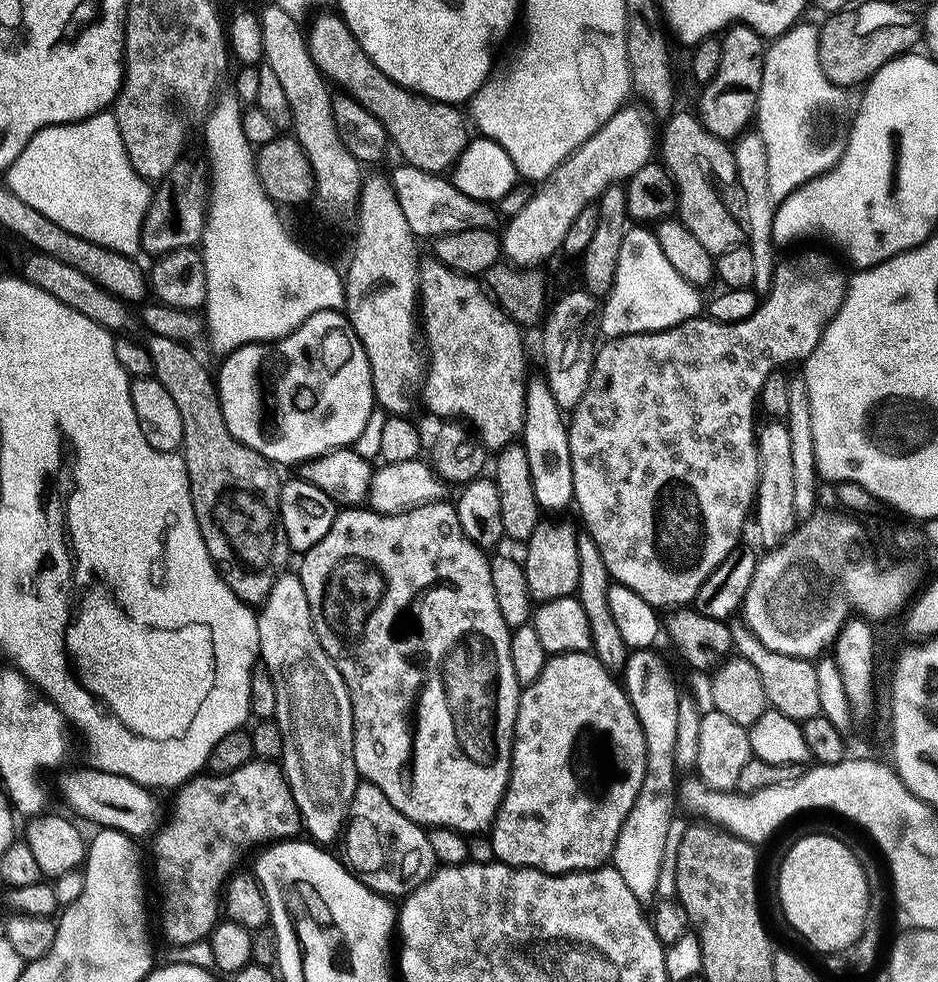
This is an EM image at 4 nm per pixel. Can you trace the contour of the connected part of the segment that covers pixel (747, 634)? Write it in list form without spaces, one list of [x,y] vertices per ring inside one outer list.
[[[733,623],[731,629],[739,659],[750,662],[750,666],[758,670],[762,678],[762,686],[766,686],[769,705],[775,711],[786,714],[786,718],[801,722],[821,715],[817,665],[813,661],[786,657],[768,650],[743,623]]]

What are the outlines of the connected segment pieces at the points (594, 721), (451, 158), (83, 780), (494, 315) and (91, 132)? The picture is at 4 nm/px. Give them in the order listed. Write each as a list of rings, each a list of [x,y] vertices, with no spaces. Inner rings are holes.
[[[565,652],[564,655],[553,655],[548,661],[546,670],[542,670],[542,678],[538,678],[538,682],[534,682],[529,688],[523,689],[520,698],[520,713],[518,714],[518,722],[516,723],[516,741],[514,742],[514,750],[512,751],[512,777],[508,783],[508,792],[504,795],[504,800],[500,804],[500,812],[496,815],[496,820],[492,823],[490,829],[490,839],[497,861],[501,864],[508,864],[511,868],[536,868],[539,872],[554,874],[555,876],[564,876],[568,872],[592,872],[596,868],[605,867],[605,865],[613,859],[616,843],[619,842],[619,836],[622,834],[623,827],[626,826],[627,819],[630,818],[631,811],[634,810],[635,803],[638,802],[643,782],[646,780],[646,774],[646,734],[643,733],[642,722],[639,721],[638,714],[635,713],[635,708],[631,704],[631,699],[625,691],[625,685],[621,683],[613,673],[609,672],[607,668],[602,666],[602,662],[595,654],[589,654],[588,652]]]
[[[338,14],[318,17],[313,22],[312,29],[310,27],[307,29],[306,35],[310,46],[310,54],[325,80],[335,85],[337,89],[340,87],[339,91],[341,93],[354,97],[359,104],[366,106],[366,110],[370,110],[370,114],[374,114],[374,118],[378,118],[378,122],[382,122],[382,126],[388,132],[388,139],[394,145],[395,151],[397,148],[404,155],[403,163],[407,167],[436,172],[437,170],[444,170],[440,168],[451,169],[460,161],[460,155],[468,149],[470,143],[470,135],[468,136],[470,124],[465,113],[463,116],[460,113],[463,111],[457,105],[437,104],[435,100],[428,100],[425,96],[418,96],[409,88],[398,86],[398,82],[386,78],[386,74],[382,74],[382,70],[378,70],[378,66],[372,64],[372,60],[364,53],[362,46],[348,28],[348,23]]]
[[[95,767],[80,768],[77,772],[65,771],[60,780],[60,792],[72,812],[84,820],[97,824],[97,829],[112,829],[124,832],[131,838],[153,835],[156,824],[156,800],[149,789],[143,788],[124,776],[102,772]],[[68,772],[68,773],[67,773]],[[156,824],[156,825],[155,825]],[[153,827],[153,828],[152,828]]]
[[[436,258],[425,259],[420,270],[422,328],[426,340],[432,343],[430,363],[422,384],[424,404],[444,422],[463,422],[478,437],[489,453],[498,454],[503,448],[523,437],[528,397],[528,360],[524,357],[522,328],[503,312],[496,300],[482,287],[479,279],[456,272]]]
[[[111,111],[99,112],[96,116],[91,116],[90,119],[83,120],[80,124],[63,124],[57,128],[42,130],[32,139],[30,146],[26,146],[26,150],[22,150],[18,162],[14,162],[14,166],[8,169],[6,173],[6,183],[9,188],[11,188],[13,184],[16,184],[16,187],[11,189],[13,194],[16,195],[17,192],[20,192],[17,198],[22,202],[26,202],[34,210],[41,212],[46,218],[50,218],[50,222],[62,226],[62,230],[66,230],[78,238],[86,238],[86,242],[92,242],[106,250],[117,252],[123,256],[136,258],[141,255],[144,220],[147,218],[147,214],[151,209],[154,188],[149,181],[143,180],[134,170],[134,166],[126,154],[126,146],[122,142],[122,130],[118,130],[118,122]]]

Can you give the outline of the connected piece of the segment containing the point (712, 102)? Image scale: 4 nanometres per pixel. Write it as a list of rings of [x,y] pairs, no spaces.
[[[747,24],[735,25],[723,33],[722,66],[714,82],[703,89],[702,104],[698,109],[707,132],[725,142],[736,142],[753,127],[760,106],[766,57],[768,48],[765,37],[759,36]]]

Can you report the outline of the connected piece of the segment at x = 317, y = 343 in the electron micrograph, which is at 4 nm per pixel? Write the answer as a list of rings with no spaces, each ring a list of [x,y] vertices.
[[[343,311],[314,314],[297,332],[275,346],[247,344],[225,360],[228,361],[218,372],[218,387],[226,426],[242,446],[256,450],[273,466],[295,469],[327,452],[352,448],[378,408],[370,358]]]

